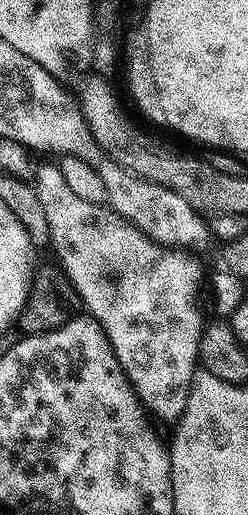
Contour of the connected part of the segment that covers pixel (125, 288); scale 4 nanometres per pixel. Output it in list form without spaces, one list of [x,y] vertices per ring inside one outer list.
[[[36,163],[33,187],[41,201],[45,223],[49,225],[50,251],[55,251],[68,282],[83,299],[86,315],[92,316],[105,332],[105,338],[109,340],[109,346],[113,348],[113,354],[117,356],[117,362],[143,408],[161,423],[174,425],[183,417],[185,402],[189,402],[191,383],[199,364],[199,343],[205,327],[204,313],[197,305],[197,291],[201,286],[198,266],[186,260],[183,257],[186,255],[152,243],[110,206],[85,202],[85,198],[73,194],[58,163]]]

